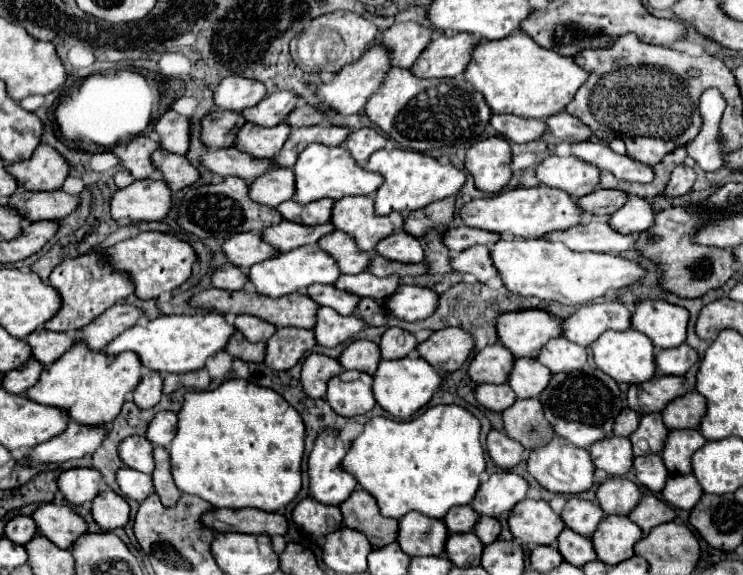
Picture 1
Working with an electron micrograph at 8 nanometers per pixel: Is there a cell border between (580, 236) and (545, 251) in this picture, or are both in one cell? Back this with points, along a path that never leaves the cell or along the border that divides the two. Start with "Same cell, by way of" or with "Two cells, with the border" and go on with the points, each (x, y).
Two cells, with the border (541, 239), (561, 242), (562, 244), (565, 244), (568, 248), (570, 248), (570, 250), (576, 252), (597, 252), (618, 255)

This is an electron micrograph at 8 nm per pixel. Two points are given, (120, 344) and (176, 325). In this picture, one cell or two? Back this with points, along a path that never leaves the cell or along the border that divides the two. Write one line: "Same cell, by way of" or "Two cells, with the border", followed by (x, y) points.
Same cell, by way of (148, 336)

